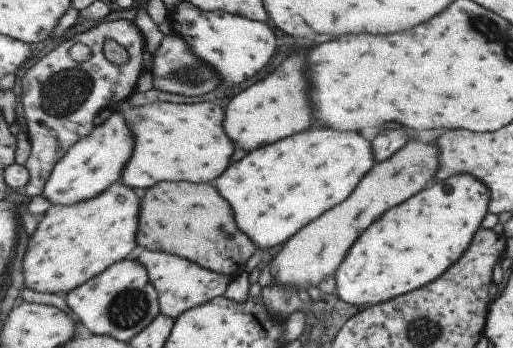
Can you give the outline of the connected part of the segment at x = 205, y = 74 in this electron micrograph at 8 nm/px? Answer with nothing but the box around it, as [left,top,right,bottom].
[150,33,222,97]

